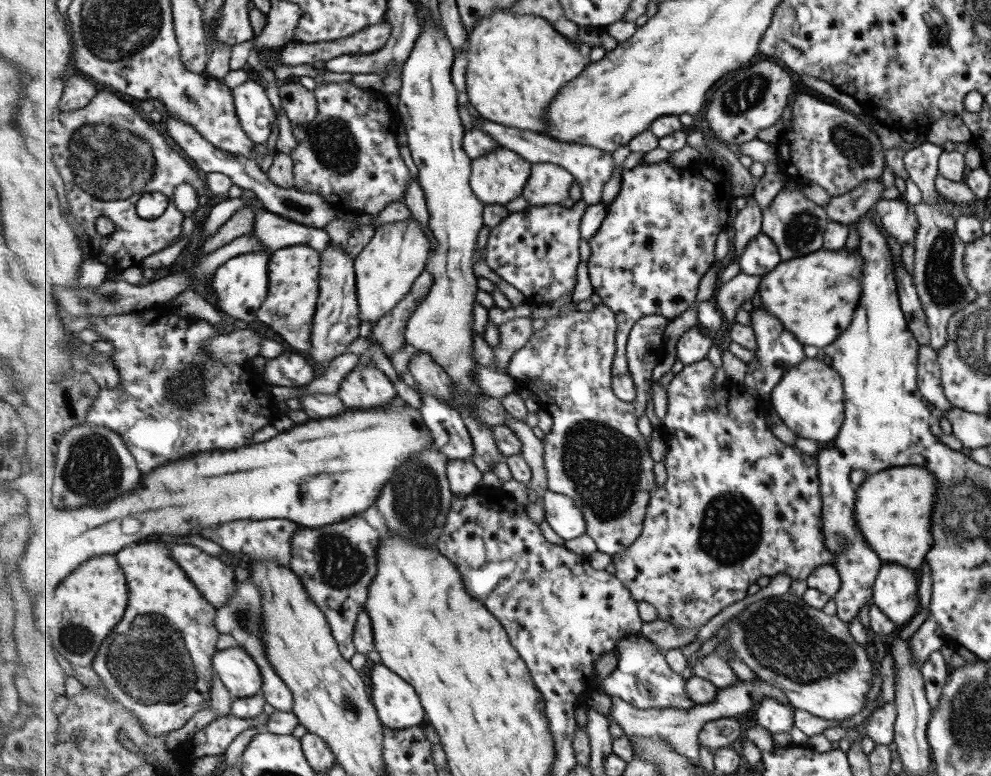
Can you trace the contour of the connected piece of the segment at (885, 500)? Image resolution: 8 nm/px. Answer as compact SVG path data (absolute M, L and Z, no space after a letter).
M905 465L867 474L857 488L854 518L871 550L881 562L906 566L912 571L924 562L933 537L930 516L935 502L936 478L923 467Z

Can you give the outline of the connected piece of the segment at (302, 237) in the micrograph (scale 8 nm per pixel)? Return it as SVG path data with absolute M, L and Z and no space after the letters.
M256 209L254 212L253 226L249 238L257 238L266 249L275 252L289 246L306 245L314 247L323 253L331 245L327 229L305 226L290 219L274 214L274 212Z

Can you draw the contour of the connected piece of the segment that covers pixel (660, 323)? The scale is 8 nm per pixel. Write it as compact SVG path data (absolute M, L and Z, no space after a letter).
M601 302L590 311L572 312L565 316L550 316L547 325L534 333L531 341L510 362L506 373L529 389L553 417L553 428L545 434L545 466L549 490L571 497L586 515L586 534L596 543L597 550L612 557L625 553L642 536L651 499L660 488L655 480L655 460L649 452L649 442L639 430L639 418L647 412L649 390L653 386L653 370L665 360L665 334L670 318L653 314L641 318L632 329L628 341L628 361L638 390L638 398L625 402L615 394L614 360L617 357L618 319L614 310Z

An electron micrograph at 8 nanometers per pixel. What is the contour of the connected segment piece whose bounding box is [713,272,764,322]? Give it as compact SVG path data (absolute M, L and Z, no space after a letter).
M741 272L720 286L713 299L718 302L726 319L731 318L730 320L735 322L738 308L743 302L751 300L755 292L759 292L763 278L763 276L749 276Z

